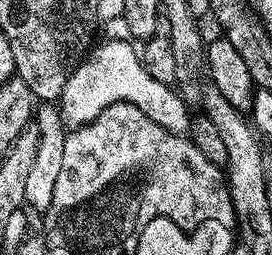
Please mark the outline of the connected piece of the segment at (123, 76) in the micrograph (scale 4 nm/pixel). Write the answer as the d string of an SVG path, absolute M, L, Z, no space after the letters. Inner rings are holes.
M131 41L128 42L104 42L100 47L96 46L69 73L58 99L60 121L68 128L84 126L97 118L106 107L116 102L130 102L162 129L169 130L171 134L187 135L190 123L189 107L172 86L154 80L154 76L146 72L137 47Z

